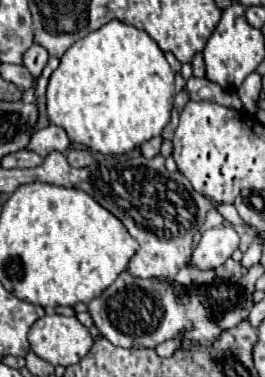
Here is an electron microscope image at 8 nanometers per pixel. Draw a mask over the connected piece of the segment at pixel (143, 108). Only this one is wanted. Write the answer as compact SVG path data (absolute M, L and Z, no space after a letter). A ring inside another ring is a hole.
M111 20L103 28L77 40L61 58L59 68L51 74L47 86L47 116L55 126L61 126L71 142L83 144L103 154L125 154L141 142L159 136L171 118L173 108L173 78L175 72L165 60L163 50L135 26L121 20Z

